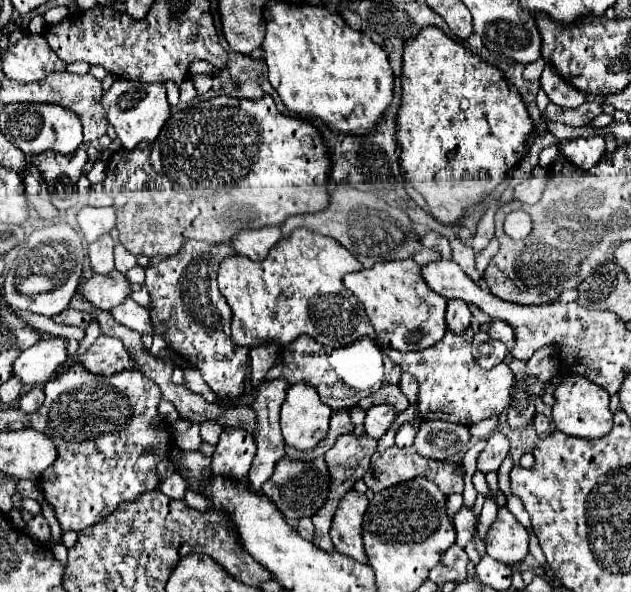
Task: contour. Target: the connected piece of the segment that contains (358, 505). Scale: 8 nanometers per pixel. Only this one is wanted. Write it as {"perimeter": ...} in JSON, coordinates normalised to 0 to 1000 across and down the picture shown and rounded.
{"perimeter":[[[555,828],[539,848],[523,895],[532,932],[555,939],[567,949],[583,949],[574,919],[574,875],[580,858],[583,858],[580,834]]]}

